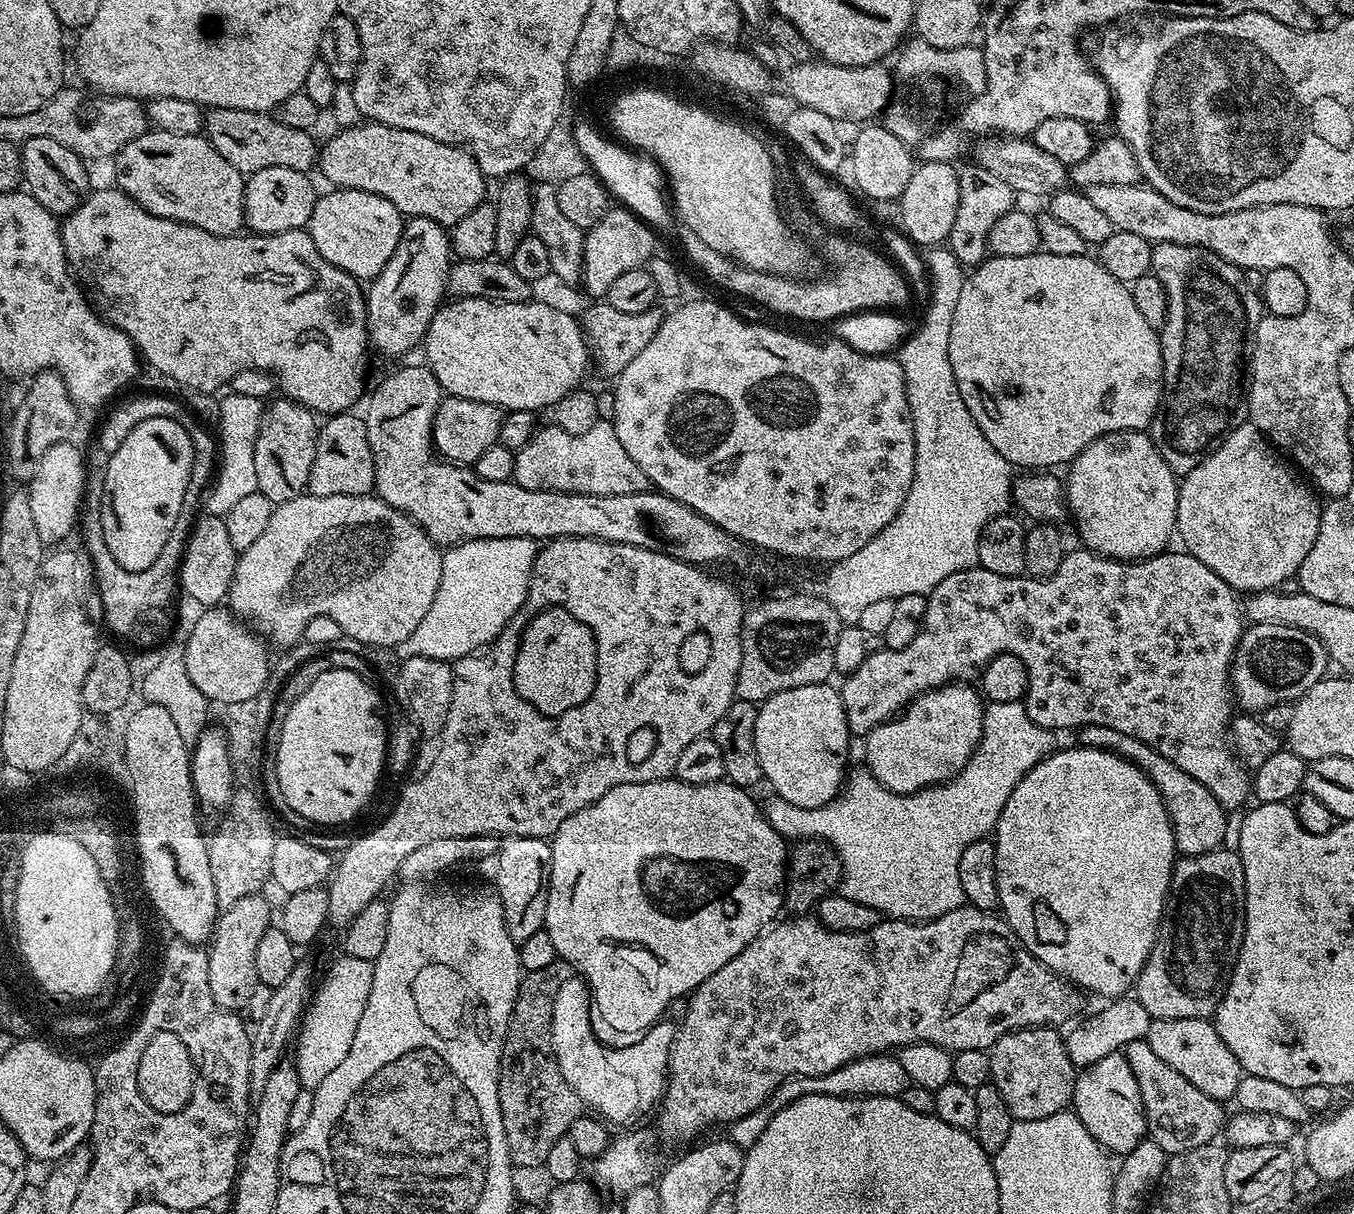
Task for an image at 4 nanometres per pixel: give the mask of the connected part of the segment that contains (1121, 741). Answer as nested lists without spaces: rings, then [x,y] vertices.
[[[1081,724],[1075,729],[1074,736],[1077,745],[1101,748],[1124,756],[1131,764],[1138,765],[1148,775],[1150,782],[1154,782],[1158,794],[1162,794],[1162,802],[1166,806],[1174,830],[1176,851],[1181,857],[1214,852],[1225,843],[1224,835],[1228,832],[1229,813],[1218,802],[1218,798],[1214,798],[1214,794],[1210,794],[1210,790],[1202,786],[1202,782],[1190,778],[1186,770],[1178,770],[1178,766],[1162,758],[1158,750],[1146,746],[1146,742],[1138,742],[1138,738],[1134,738],[1131,734],[1122,734],[1122,730],[1110,730],[1110,726]]]

